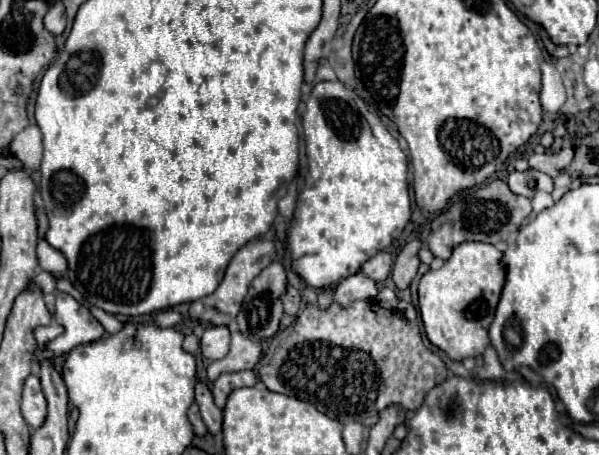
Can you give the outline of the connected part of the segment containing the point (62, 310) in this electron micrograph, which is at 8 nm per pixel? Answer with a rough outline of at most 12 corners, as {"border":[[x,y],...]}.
{"border":[[56,294],[64,332],[46,344],[56,356],[104,336],[102,324],[70,294]]}

